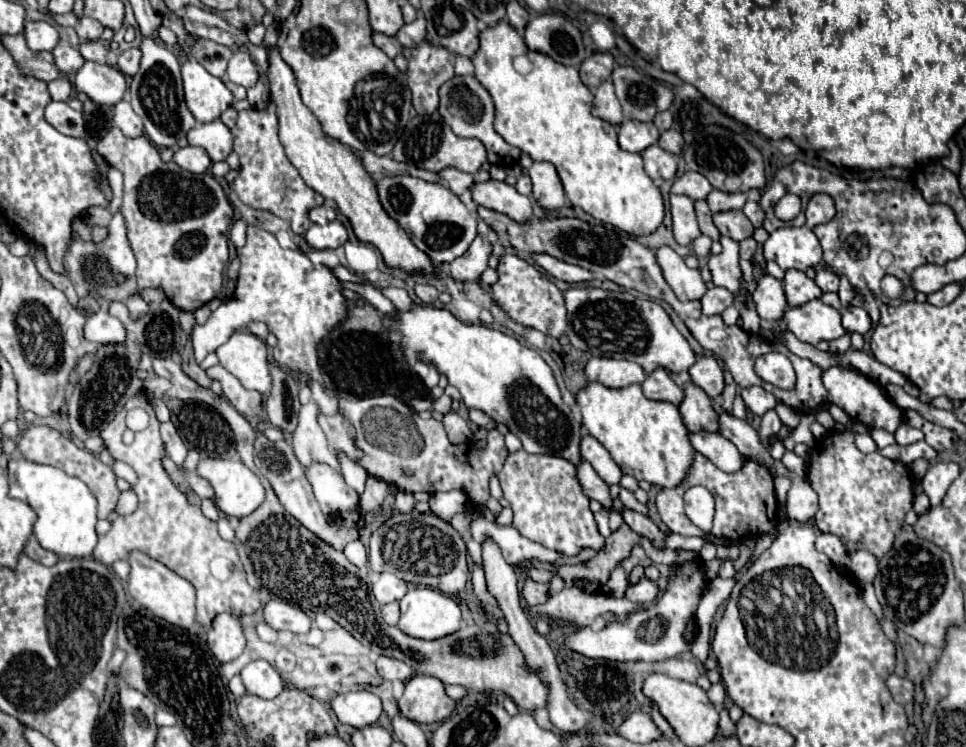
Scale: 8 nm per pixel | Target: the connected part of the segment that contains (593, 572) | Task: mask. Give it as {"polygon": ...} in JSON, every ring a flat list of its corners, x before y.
{"polygon":[[622,523,618,531,614,531,610,537,606,537,604,547,598,551,596,557,592,557,590,561,584,561,582,567,578,569,576,565,570,567,558,567,558,575,564,579,566,588,572,586,574,580,584,580,588,583,600,583,604,585,608,581,608,573,630,555,632,547,638,543,638,535,632,533,632,529]]}

